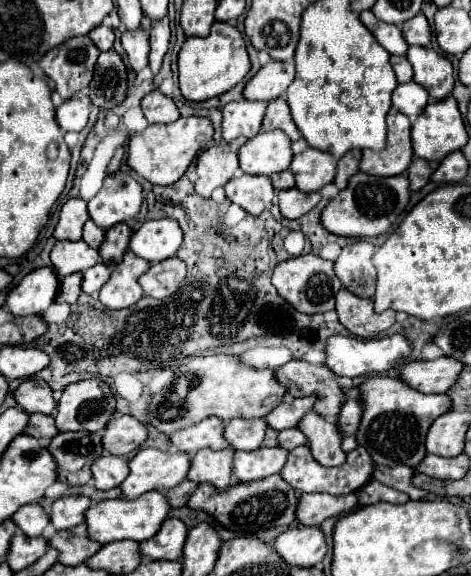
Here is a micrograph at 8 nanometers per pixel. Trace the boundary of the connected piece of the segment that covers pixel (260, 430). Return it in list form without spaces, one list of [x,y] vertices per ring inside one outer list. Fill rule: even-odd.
[[[264,417],[260,419],[232,419],[230,423],[226,423],[224,435],[230,441],[230,447],[234,447],[236,451],[254,451],[262,445],[264,437],[266,437],[266,429],[268,423]]]

